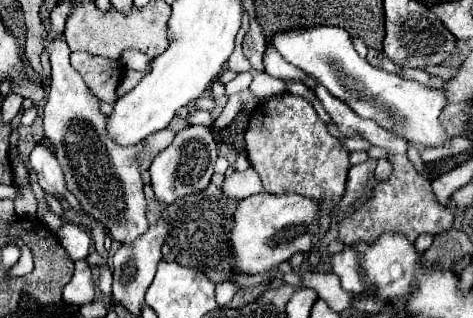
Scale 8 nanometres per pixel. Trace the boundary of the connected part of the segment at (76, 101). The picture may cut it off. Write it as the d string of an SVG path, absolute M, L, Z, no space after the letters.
M50 22L44 24L44 30L44 44L50 46L52 64L52 82L44 106L44 134L54 146L54 154L64 170L66 188L78 198L84 212L108 226L110 236L116 242L132 244L140 234L148 230L146 200L142 194L144 184L140 180L144 142L136 146L120 146L110 138L106 116L100 112L100 100L90 94L86 82L70 66L70 50L64 42L64 36L50 44Z

